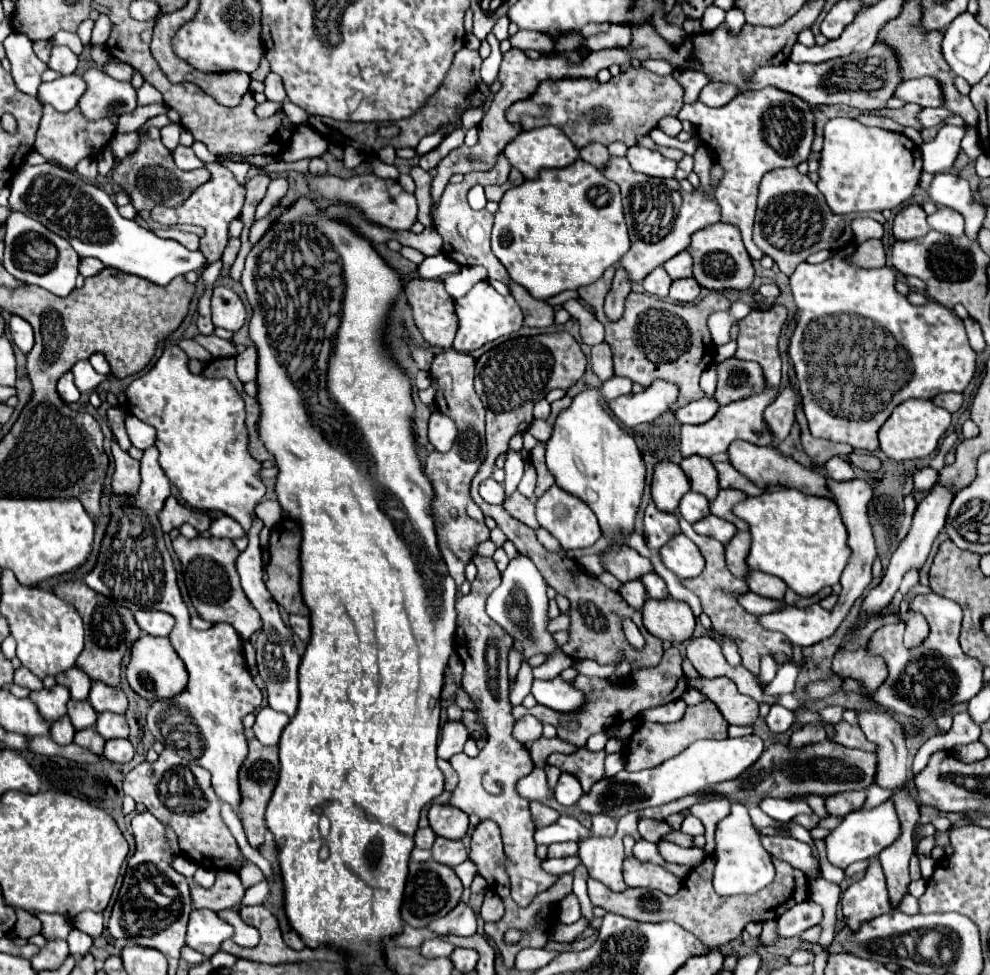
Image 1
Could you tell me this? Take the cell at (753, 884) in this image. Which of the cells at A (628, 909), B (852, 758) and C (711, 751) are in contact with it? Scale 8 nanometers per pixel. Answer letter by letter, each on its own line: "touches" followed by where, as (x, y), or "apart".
A: touches (739, 894)
B: touches (739, 803)
C: apart

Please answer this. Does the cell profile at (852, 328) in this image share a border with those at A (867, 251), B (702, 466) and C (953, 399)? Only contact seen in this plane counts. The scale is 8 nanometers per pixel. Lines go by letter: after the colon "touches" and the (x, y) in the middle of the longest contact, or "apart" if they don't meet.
A: touches (859, 266)
B: apart
C: touches (947, 392)

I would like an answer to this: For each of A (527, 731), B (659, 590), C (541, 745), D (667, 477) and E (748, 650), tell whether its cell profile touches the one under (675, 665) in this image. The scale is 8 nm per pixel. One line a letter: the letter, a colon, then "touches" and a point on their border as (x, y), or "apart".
A: touches (531, 715)
B: apart
C: touches (567, 741)
D: apart
E: apart

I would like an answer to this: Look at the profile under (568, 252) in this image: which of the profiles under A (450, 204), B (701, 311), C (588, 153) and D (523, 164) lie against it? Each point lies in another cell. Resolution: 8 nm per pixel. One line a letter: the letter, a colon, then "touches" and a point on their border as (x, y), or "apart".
A: touches (493, 252)
B: touches (596, 280)
C: touches (589, 162)
D: touches (550, 168)

